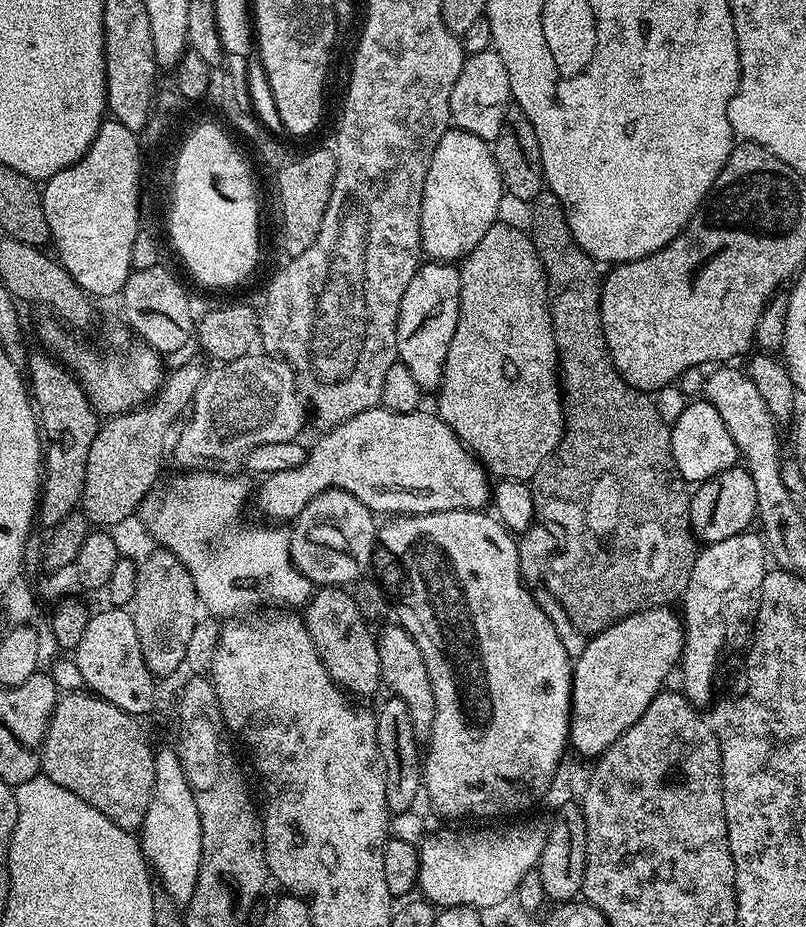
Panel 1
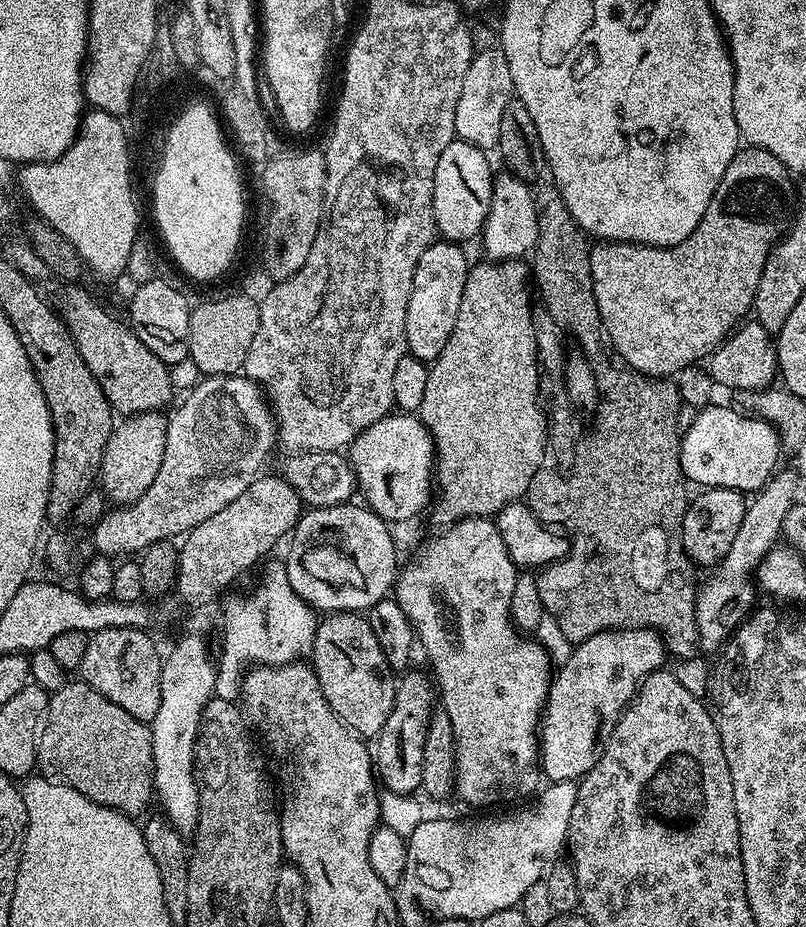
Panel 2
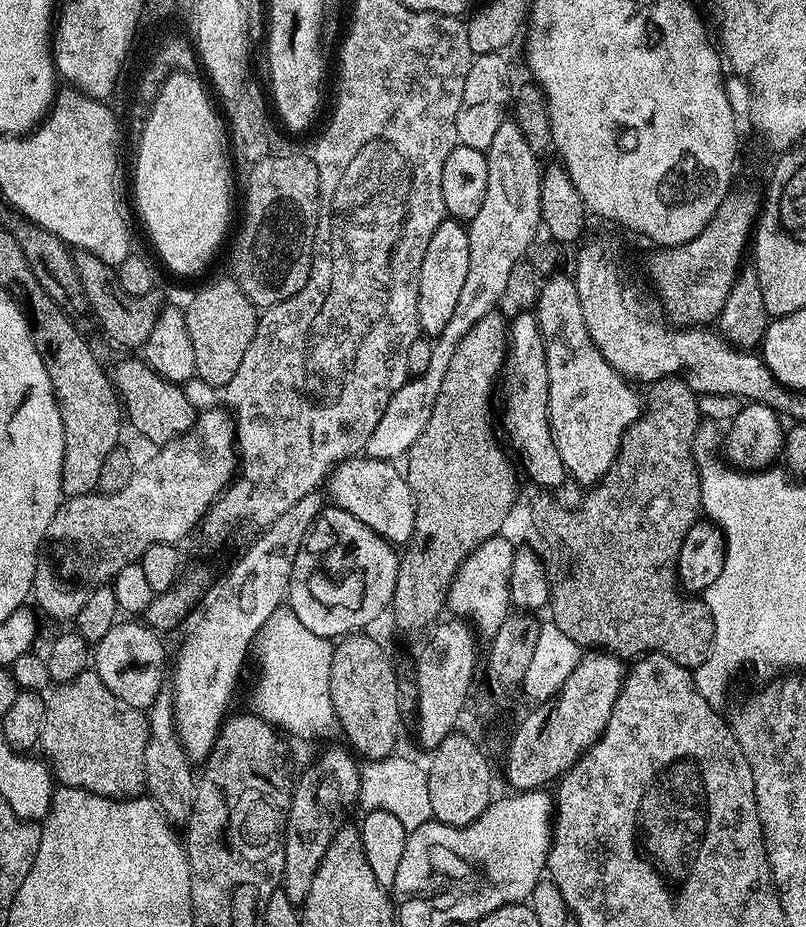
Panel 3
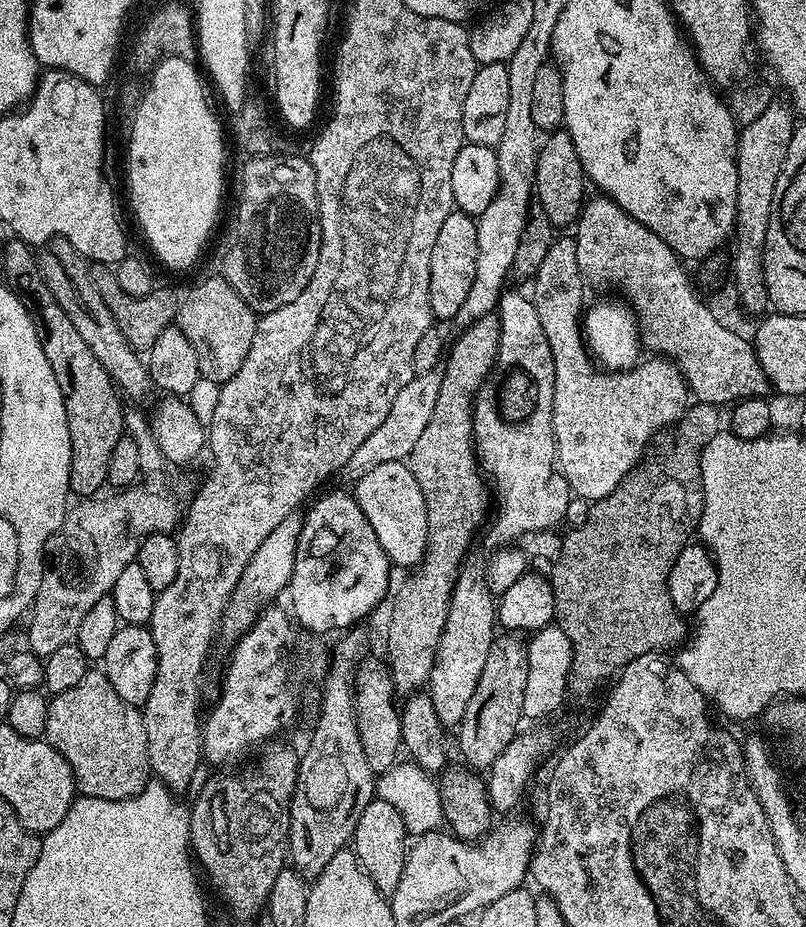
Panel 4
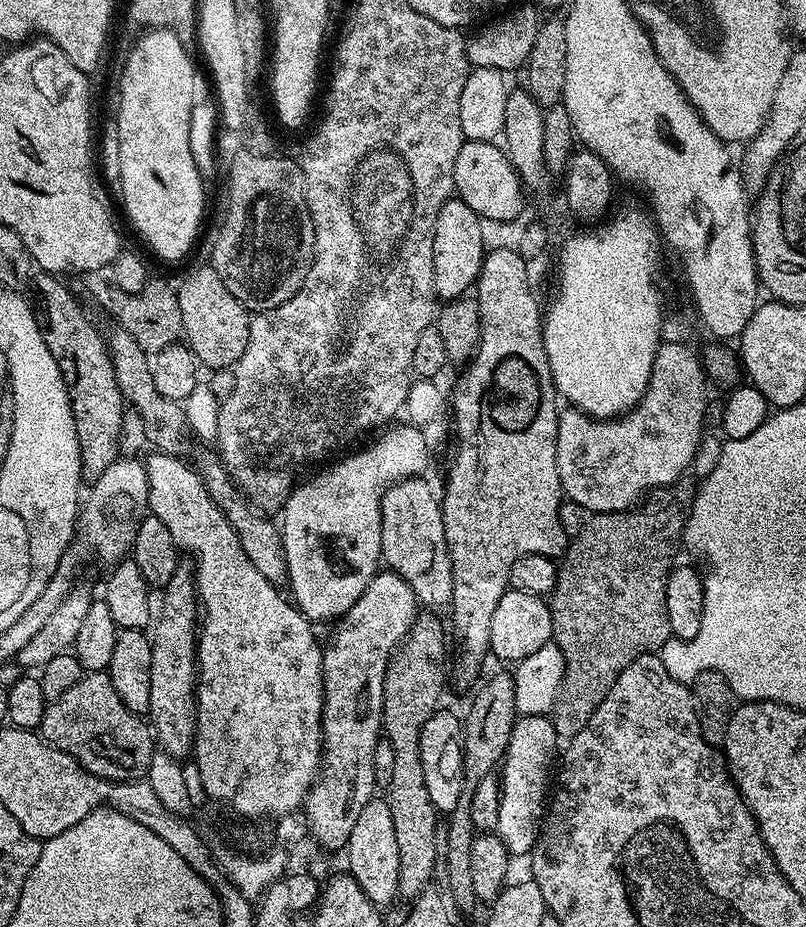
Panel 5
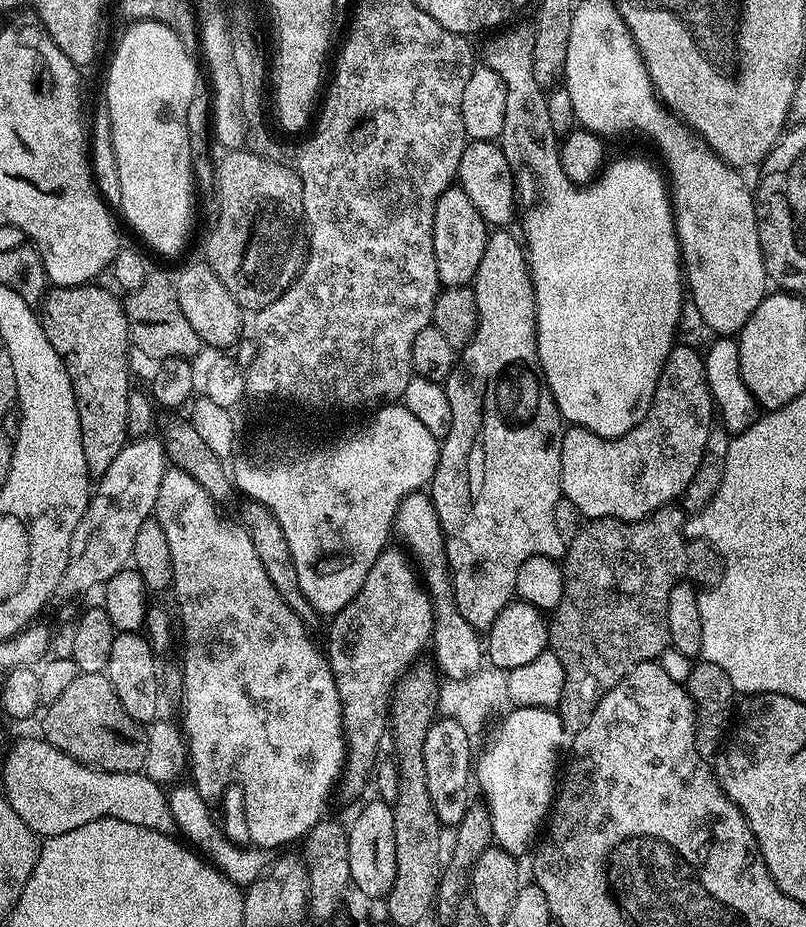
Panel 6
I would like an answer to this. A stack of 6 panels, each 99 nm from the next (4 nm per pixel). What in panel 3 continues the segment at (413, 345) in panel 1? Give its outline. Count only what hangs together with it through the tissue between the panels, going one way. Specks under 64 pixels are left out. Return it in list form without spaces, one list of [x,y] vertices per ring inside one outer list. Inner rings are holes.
[[[445,218],[438,226],[438,230],[434,230],[430,246],[426,246],[426,258],[422,258],[422,270],[418,278],[418,322],[425,337],[435,338],[442,330],[446,330],[446,322],[450,322],[450,318],[454,315],[454,306],[458,306],[458,294],[462,290],[462,282],[466,282],[466,270],[470,270],[467,227],[459,220]]]

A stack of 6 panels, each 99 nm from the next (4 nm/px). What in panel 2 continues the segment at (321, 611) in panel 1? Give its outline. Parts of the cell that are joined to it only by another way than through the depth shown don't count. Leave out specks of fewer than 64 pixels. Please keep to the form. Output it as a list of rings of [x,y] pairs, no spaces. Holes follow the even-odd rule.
[[[359,612],[327,613],[316,625],[311,656],[310,666],[316,671],[322,694],[340,720],[361,737],[378,736],[394,702],[396,680],[367,619]]]

